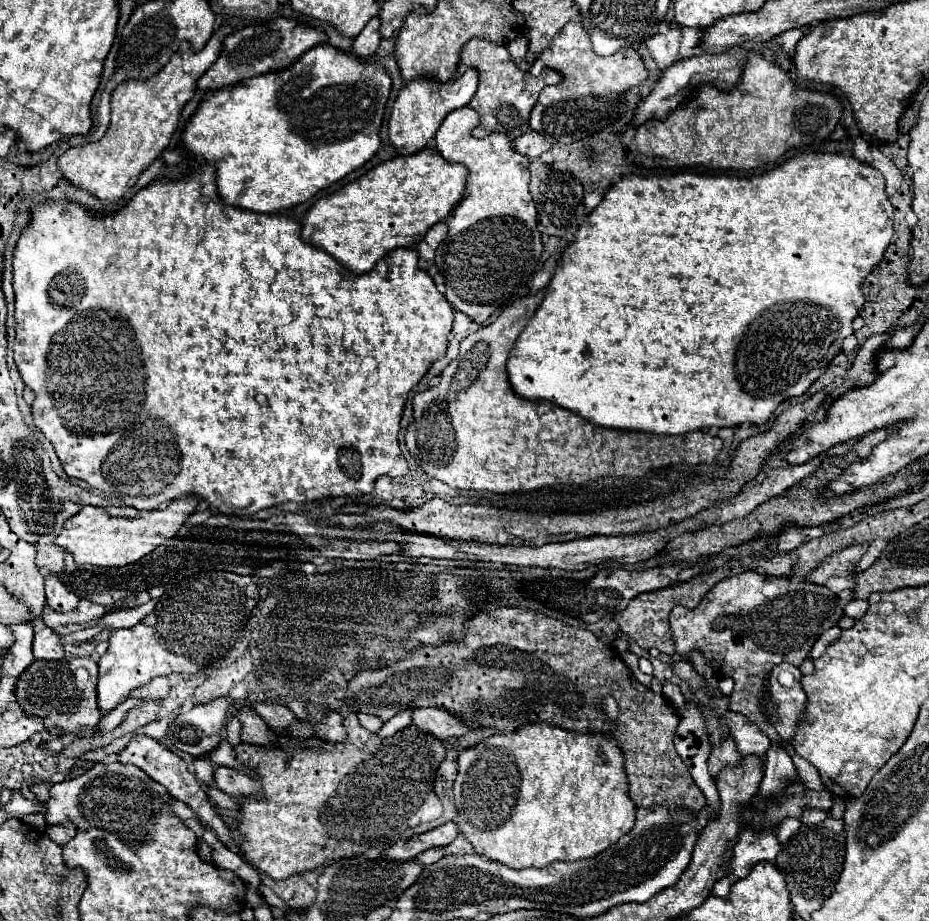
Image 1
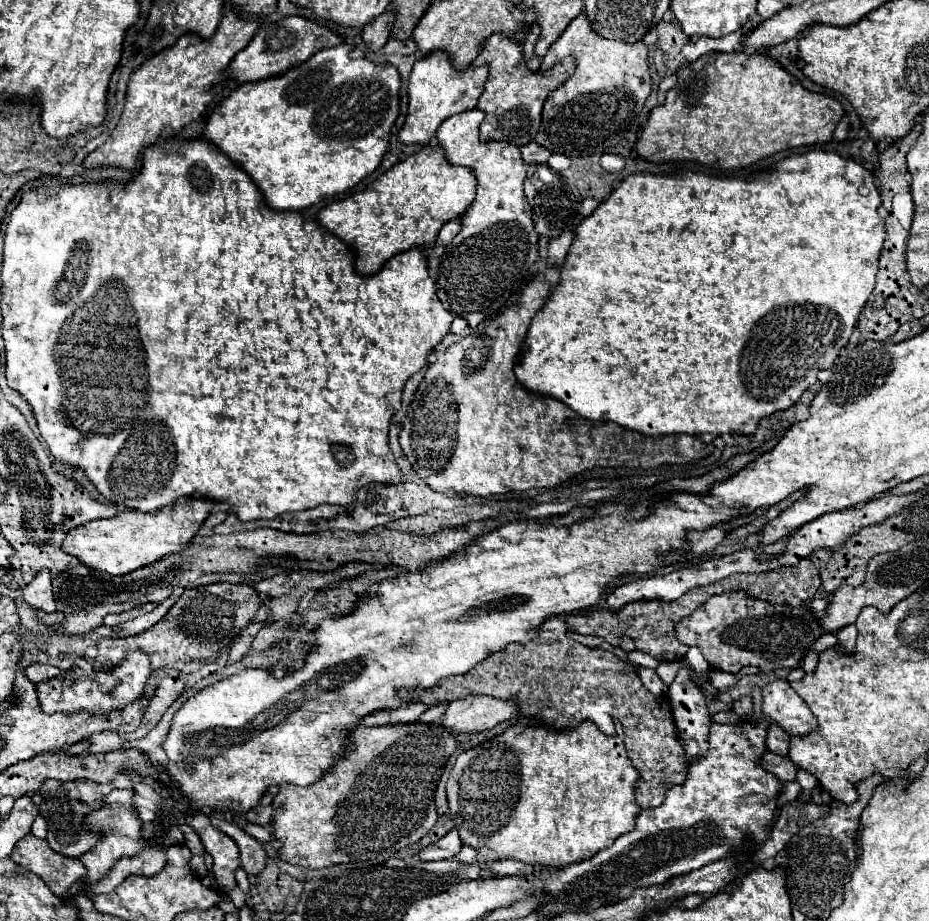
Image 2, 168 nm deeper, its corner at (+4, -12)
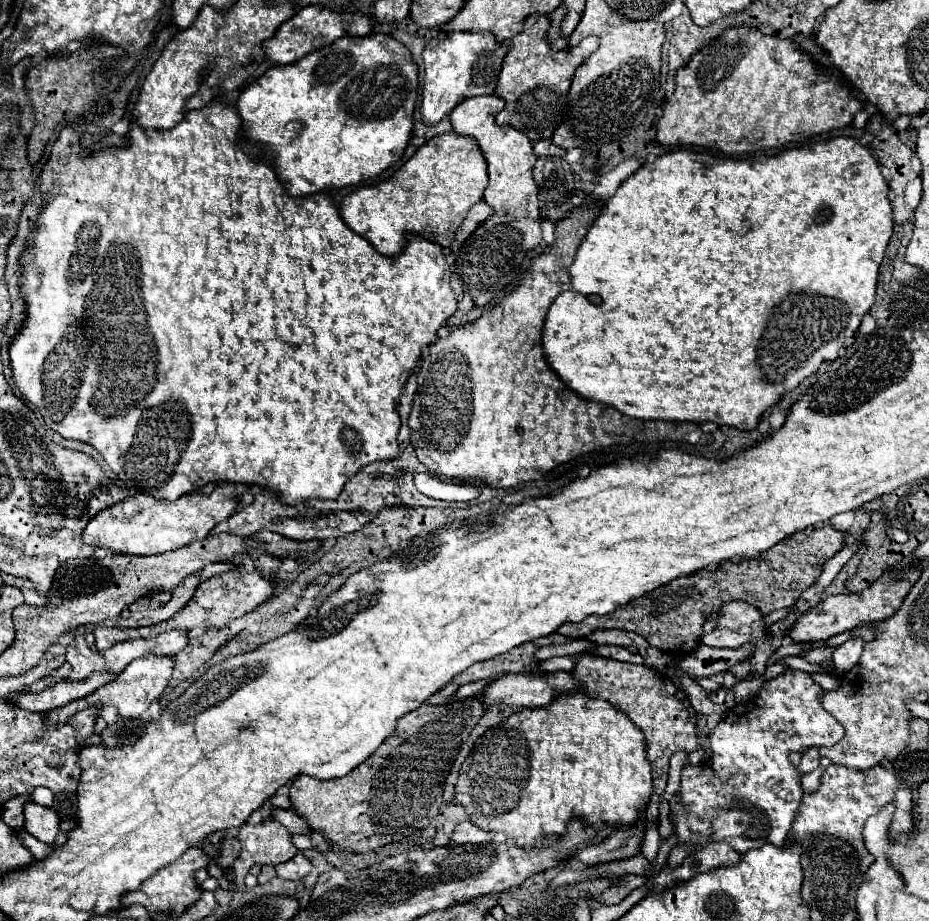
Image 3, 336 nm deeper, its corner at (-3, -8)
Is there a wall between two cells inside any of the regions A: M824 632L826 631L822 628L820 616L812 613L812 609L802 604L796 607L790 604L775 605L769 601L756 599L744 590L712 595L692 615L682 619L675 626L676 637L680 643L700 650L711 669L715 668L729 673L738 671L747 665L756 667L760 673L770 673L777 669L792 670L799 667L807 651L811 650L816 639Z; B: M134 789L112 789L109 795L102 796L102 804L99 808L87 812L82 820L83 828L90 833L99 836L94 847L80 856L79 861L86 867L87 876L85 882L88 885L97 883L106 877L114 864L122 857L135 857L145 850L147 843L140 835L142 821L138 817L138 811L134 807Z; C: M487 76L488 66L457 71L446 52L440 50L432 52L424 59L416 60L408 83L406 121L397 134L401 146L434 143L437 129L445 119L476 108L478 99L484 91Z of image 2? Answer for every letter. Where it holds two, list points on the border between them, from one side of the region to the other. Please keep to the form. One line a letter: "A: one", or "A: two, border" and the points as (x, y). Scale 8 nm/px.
A: one
B: one
C: one

